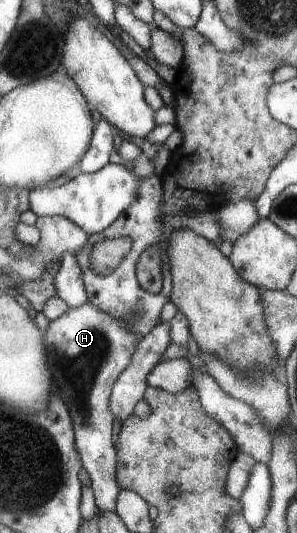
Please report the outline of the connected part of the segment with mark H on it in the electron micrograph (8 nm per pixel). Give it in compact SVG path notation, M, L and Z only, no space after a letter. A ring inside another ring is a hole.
M88 301L78 308L68 307L62 316L49 321L42 332L52 389L70 414L81 466L90 480L96 508L102 512L114 512L119 490L115 478L116 452L112 448L114 420L108 408L108 396L114 380L130 362L130 356L134 354L140 339L128 327L122 326L120 320L100 312Z

